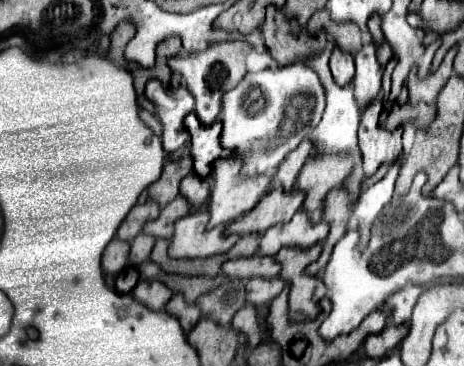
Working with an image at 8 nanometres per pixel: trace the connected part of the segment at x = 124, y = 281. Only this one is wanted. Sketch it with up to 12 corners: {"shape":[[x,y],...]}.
{"shape":[[129,266],[117,276],[115,290],[129,294],[139,280],[137,268]]}

